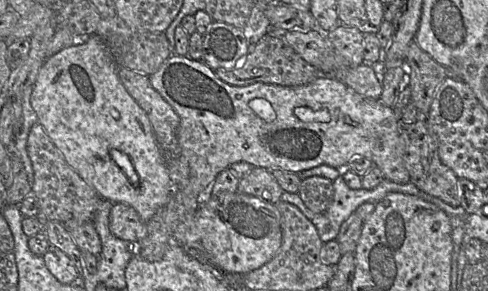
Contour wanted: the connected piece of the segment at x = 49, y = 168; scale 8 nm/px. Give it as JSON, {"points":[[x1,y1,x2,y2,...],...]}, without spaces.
{"points":[[39,122,34,124,27,140,27,152,32,162,34,181,31,194,38,200,44,219,65,223,71,219,93,221,101,200,105,200,89,186,66,162]]}

